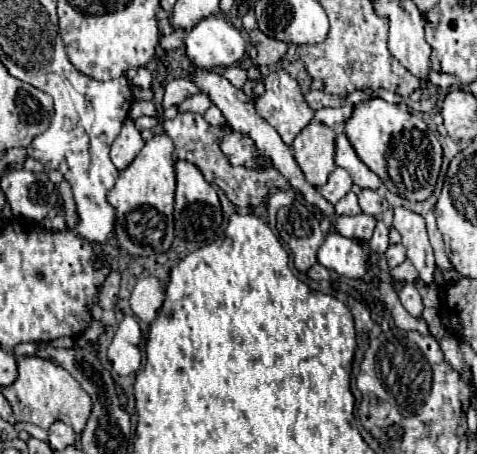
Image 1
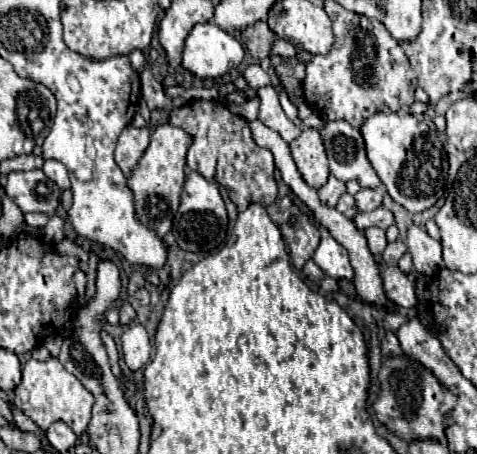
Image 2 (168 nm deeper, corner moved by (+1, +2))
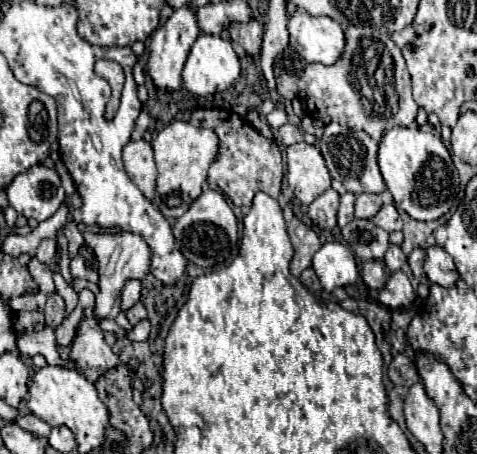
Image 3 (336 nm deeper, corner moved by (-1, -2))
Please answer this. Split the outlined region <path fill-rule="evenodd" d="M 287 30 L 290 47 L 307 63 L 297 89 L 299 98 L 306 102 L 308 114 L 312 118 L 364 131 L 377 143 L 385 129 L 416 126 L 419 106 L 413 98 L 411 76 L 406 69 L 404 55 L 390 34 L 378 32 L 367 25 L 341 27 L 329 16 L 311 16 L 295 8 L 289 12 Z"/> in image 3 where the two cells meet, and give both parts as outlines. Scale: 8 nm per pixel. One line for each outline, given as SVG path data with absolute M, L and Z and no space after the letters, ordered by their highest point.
M292 8L287 20L289 45L306 63L331 65L344 51L343 27L329 16L311 16Z
M348 25L343 31L345 45L338 61L331 65L307 63L299 78L298 96L306 102L308 114L364 131L377 143L385 129L416 126L419 106L413 98L411 76L391 35L367 25Z

